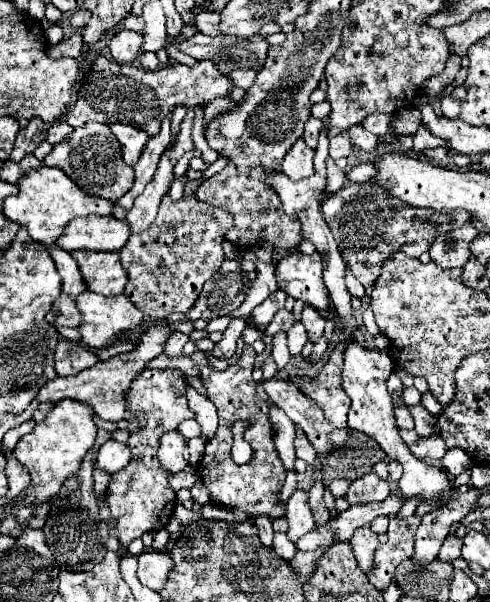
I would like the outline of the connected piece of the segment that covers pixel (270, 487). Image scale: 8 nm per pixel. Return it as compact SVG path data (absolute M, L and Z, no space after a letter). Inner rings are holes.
M245 346L241 358L235 366L229 366L225 370L213 370L207 360L203 358L203 352L193 352L191 358L201 366L201 378L207 388L209 400L215 404L219 414L219 430L213 436L213 440L205 446L205 456L199 464L199 474L203 484L207 486L211 500L225 506L225 508L237 508L243 510L249 518L257 516L269 516L269 518L281 518L285 516L285 508L279 504L279 492L285 482L285 468L283 462L275 450L273 444L273 428L269 420L269 404L257 396L257 382L253 380L253 362L255 362L255 350L251 346ZM235 420L245 420L249 428L245 430L245 440L253 446L253 456L247 464L239 466L231 458L231 424Z

